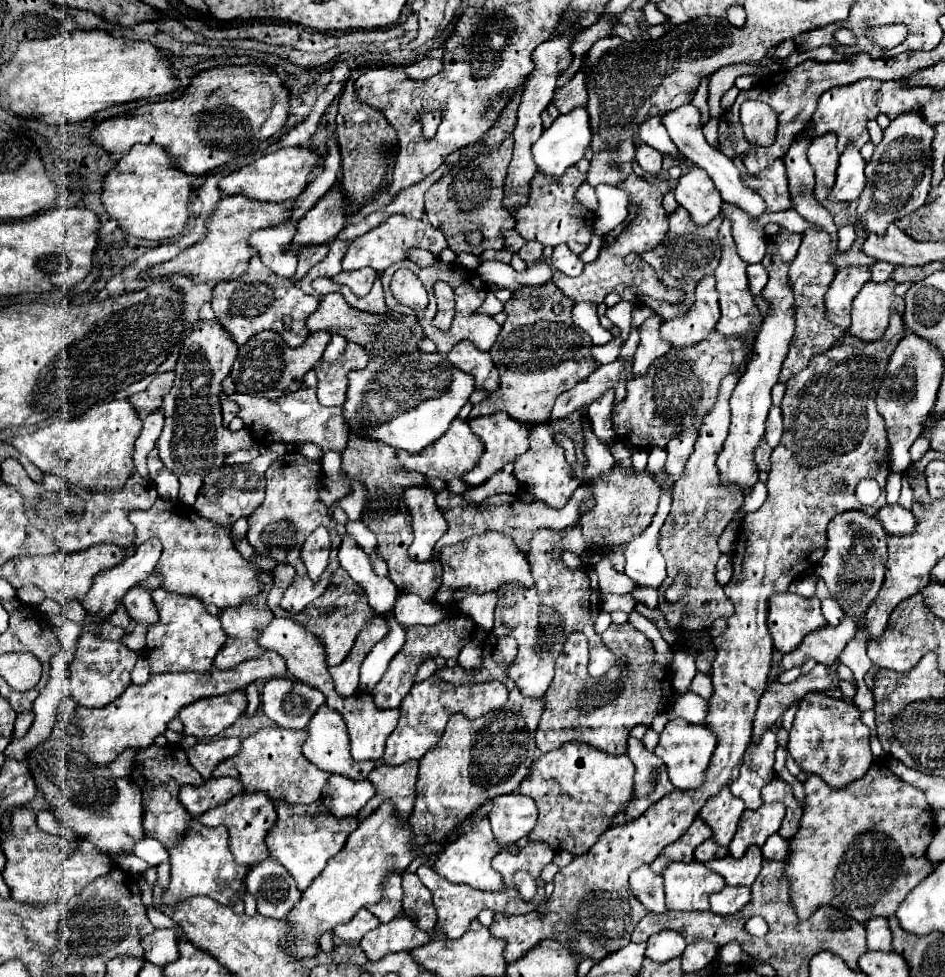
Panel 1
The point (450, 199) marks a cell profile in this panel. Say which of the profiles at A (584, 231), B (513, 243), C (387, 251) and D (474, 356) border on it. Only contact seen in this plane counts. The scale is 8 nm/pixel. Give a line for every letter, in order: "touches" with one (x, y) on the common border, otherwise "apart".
A: touches (513, 219)
B: touches (504, 236)
C: touches (438, 230)
D: apart

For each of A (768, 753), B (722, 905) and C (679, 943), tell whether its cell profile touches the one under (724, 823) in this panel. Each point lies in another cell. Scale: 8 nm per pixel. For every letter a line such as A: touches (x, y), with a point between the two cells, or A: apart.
A: touches (736, 796)
B: apart
C: apart

